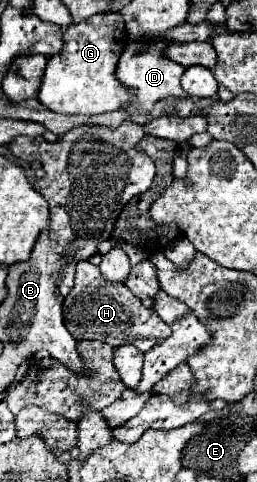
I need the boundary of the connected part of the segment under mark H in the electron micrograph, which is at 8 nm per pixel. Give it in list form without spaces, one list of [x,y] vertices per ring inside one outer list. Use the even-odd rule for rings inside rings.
[[[80,260],[76,264],[76,280],[64,298],[64,326],[76,340],[100,340],[110,346],[134,344],[140,352],[164,342],[172,332],[154,310],[148,310],[124,284],[112,284],[102,278],[98,266]],[[88,274],[88,286],[86,286]]]

